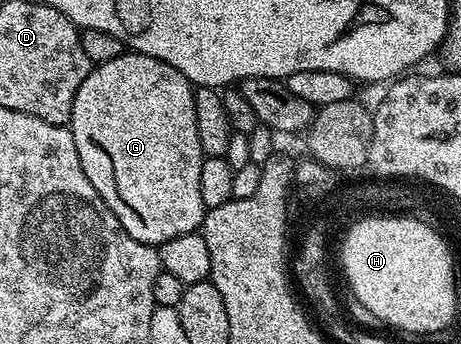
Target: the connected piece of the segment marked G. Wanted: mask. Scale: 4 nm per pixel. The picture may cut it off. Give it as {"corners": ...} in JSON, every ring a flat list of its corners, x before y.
{"corners":[[122,51,107,63,93,65,75,95,71,128,79,163,123,231,144,245,160,247,175,235,198,232,205,222,207,210,199,195,199,167,205,157,199,147,199,131,195,131,194,92,194,85,175,67,151,55]]}

